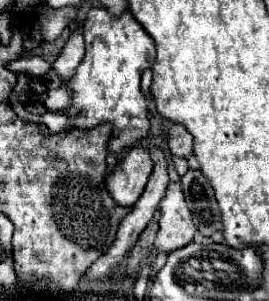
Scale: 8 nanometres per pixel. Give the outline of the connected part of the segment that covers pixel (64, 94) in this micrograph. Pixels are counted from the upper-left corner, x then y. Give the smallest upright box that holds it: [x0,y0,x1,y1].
[44,88,70,112]

